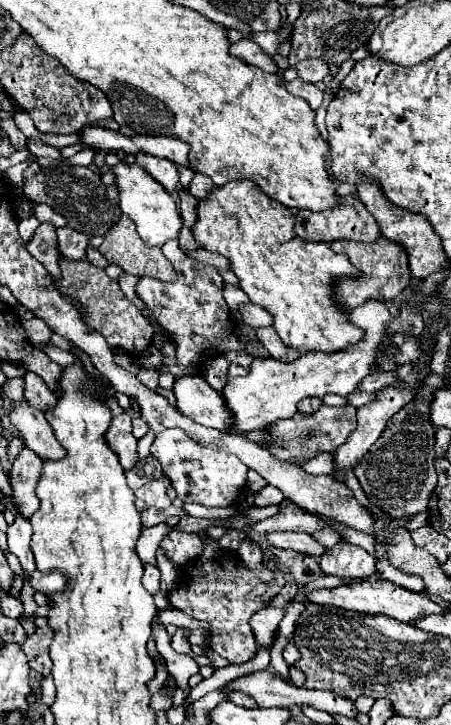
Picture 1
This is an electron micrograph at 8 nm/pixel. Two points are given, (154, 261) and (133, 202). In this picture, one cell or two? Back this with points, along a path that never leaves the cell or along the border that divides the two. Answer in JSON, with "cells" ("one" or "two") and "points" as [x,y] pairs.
{"cells":"two","points":[[123,214],[130,217],[136,224],[140,239],[149,248],[161,246]]}

